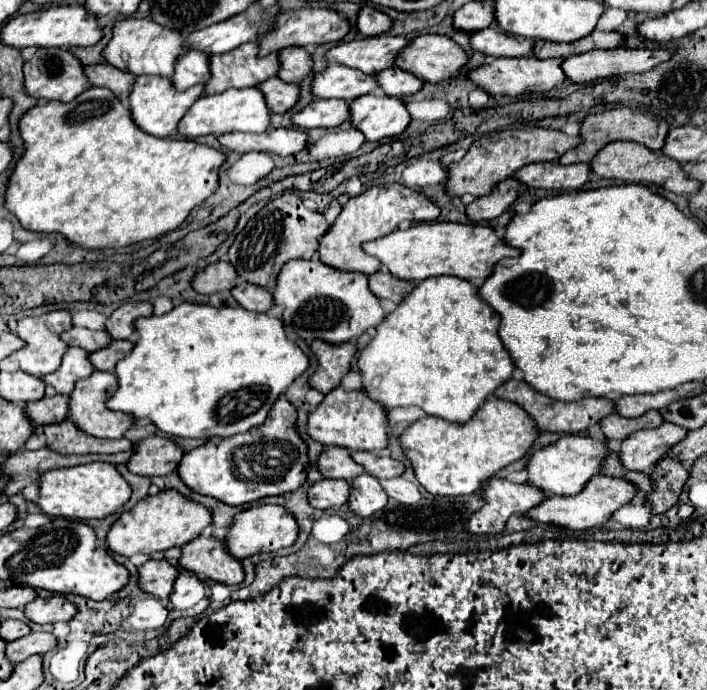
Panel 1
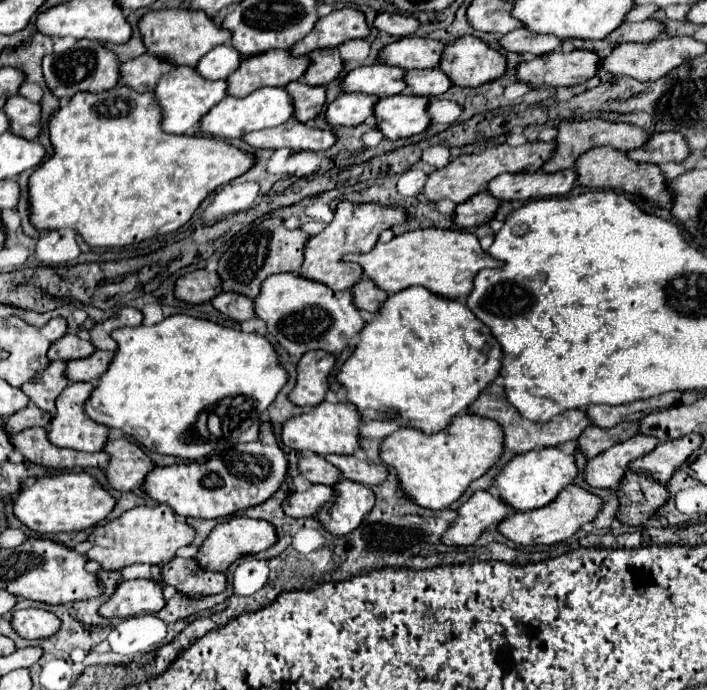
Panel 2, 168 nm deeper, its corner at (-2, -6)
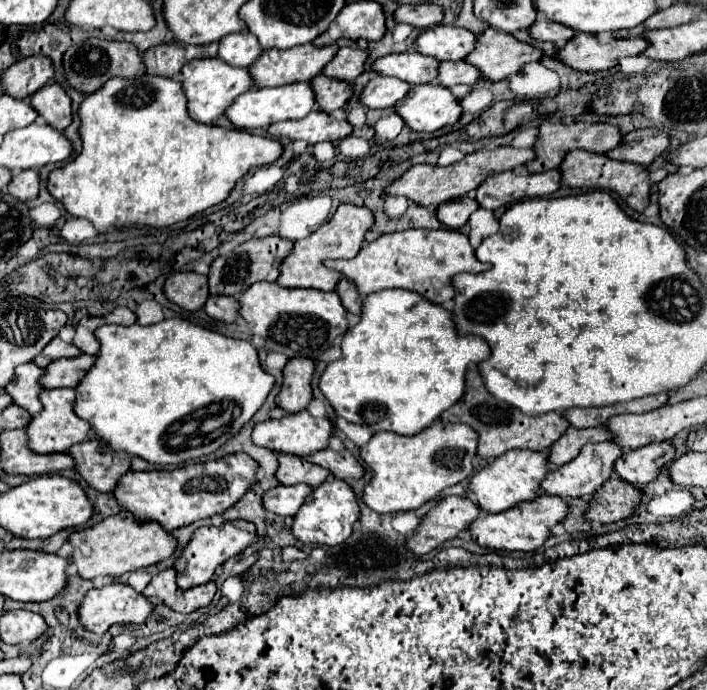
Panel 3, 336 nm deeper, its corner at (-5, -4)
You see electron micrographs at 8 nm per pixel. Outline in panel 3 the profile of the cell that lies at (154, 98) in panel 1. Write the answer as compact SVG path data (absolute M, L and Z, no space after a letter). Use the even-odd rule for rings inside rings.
M205 58L205 60L187 62L183 66L179 78L181 78L183 92L187 96L187 114L195 122L205 122L205 124L215 122L239 94L247 92L253 86L247 68L231 68L219 58L211 58L211 60Z

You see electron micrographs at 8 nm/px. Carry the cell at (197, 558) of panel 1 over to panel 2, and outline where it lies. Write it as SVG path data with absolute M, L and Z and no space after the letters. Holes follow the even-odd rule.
M174 558L162 568L162 584L176 588L180 594L190 598L212 596L226 588L226 576L220 572L200 570L196 560Z

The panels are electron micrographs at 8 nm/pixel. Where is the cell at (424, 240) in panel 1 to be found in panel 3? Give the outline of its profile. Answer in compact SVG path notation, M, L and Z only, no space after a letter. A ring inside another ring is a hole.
M411 228L403 232L383 234L371 244L365 244L361 254L351 260L327 260L327 268L343 272L347 278L355 280L361 294L379 292L385 288L407 288L427 296L435 304L451 302L455 296L453 276L461 272L483 272L489 270L489 264L483 264L475 258L475 250L469 244L469 238L457 230L425 230Z

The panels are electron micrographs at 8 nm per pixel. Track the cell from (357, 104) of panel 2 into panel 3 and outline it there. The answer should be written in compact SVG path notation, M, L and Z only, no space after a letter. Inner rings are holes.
M373 78L369 84L363 88L359 94L359 102L365 108L371 110L381 110L381 108L391 108L403 94L407 94L407 82L399 82L397 78Z

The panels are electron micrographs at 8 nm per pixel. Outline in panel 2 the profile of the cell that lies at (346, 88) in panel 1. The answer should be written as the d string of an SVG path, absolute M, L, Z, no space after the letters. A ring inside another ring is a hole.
M388 64L360 66L346 74L342 88L344 92L362 92L376 96L394 96L404 92L404 72L402 68L390 68Z

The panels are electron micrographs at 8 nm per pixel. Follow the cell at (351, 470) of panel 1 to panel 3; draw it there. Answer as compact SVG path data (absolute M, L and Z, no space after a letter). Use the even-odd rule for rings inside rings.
M279 454L279 470L277 478L281 484L309 484L309 486L319 486L323 484L331 472L327 468L315 466L309 460L295 456L295 454Z

